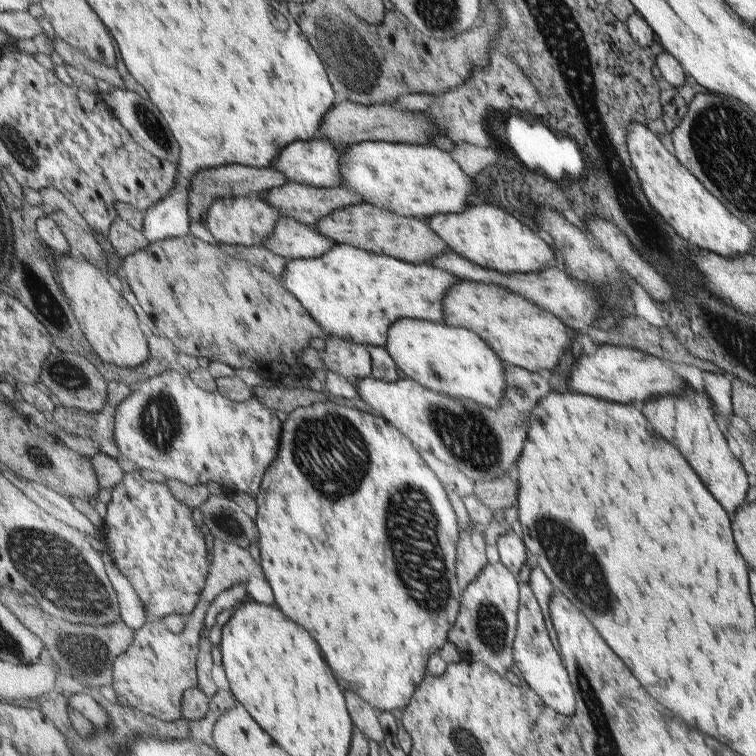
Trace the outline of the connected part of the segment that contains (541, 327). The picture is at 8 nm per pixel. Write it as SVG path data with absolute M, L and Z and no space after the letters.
M458 281L442 296L441 322L451 327L461 327L474 332L491 348L497 358L505 365L518 366L532 373L550 373L557 366L567 347L570 346L575 332L551 313L545 312L531 301L523 300L503 288L485 286L471 281Z

